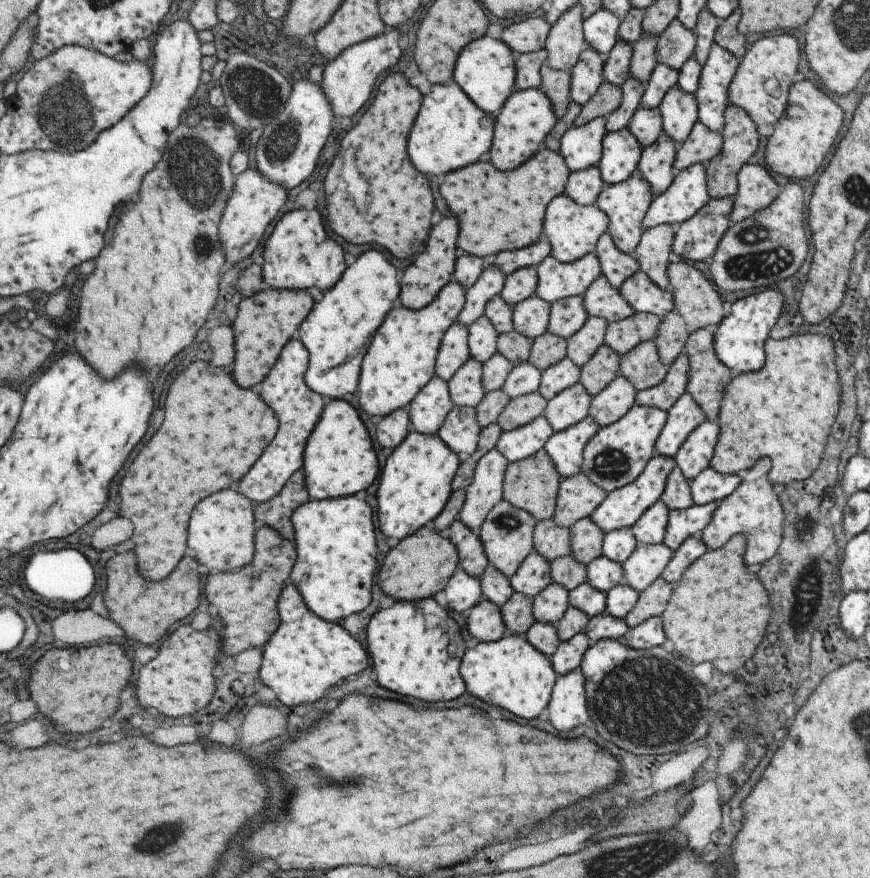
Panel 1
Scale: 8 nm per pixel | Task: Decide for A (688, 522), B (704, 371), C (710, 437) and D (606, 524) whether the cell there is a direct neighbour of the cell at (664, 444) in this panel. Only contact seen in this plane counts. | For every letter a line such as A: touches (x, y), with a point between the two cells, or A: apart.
A: apart
B: touches (696, 403)
C: touches (686, 437)
D: touches (663, 455)

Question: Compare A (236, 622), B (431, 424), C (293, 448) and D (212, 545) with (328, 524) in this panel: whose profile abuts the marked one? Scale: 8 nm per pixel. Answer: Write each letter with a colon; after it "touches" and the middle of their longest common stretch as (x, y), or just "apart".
A: touches (296, 556)
B: apart
C: apart
D: apart

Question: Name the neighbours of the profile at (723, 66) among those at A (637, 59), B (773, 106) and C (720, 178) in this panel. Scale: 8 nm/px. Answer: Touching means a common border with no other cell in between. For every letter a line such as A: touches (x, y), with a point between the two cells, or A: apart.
A: apart
B: touches (730, 81)
C: touches (723, 117)

